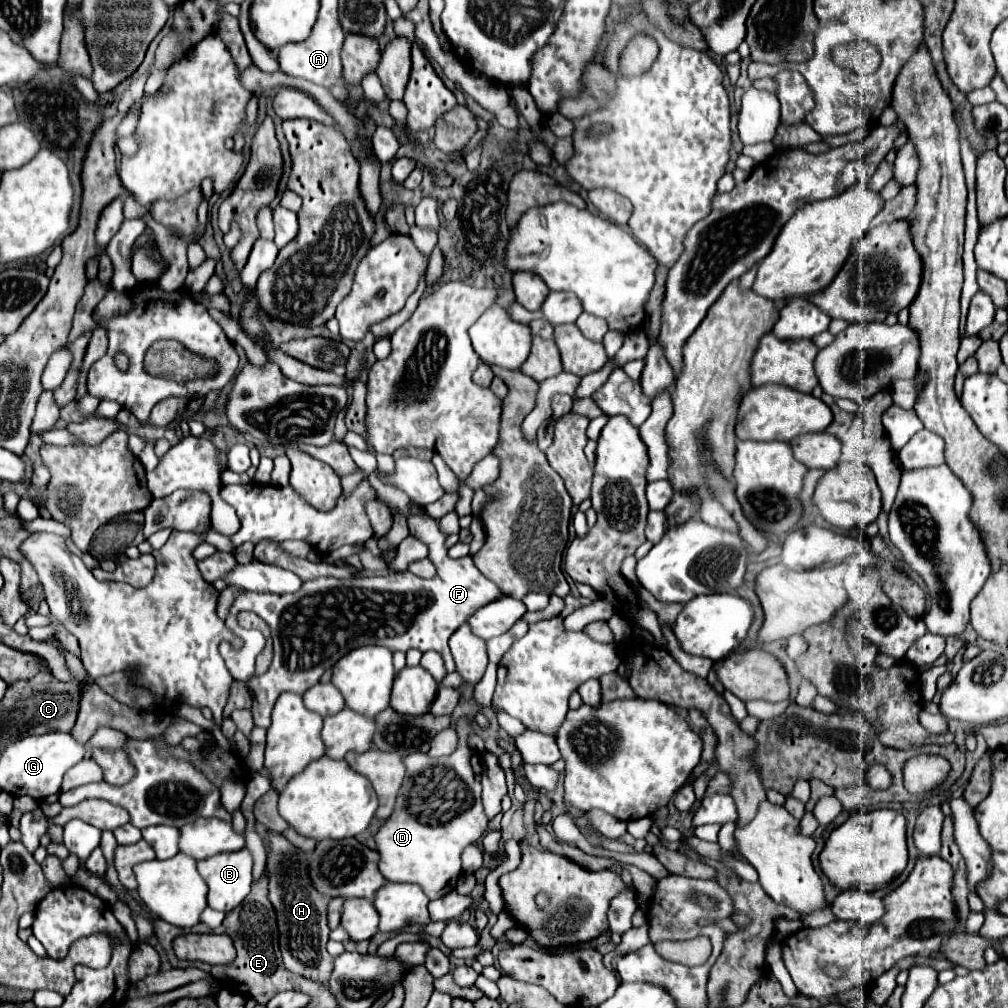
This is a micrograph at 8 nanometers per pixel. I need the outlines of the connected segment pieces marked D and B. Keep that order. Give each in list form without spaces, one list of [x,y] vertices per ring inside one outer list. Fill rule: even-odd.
[[[459,741],[455,753],[439,759],[431,759],[427,753],[411,753],[403,759],[405,779],[397,795],[395,811],[375,833],[375,843],[379,851],[379,871],[387,881],[395,883],[417,883],[423,887],[427,897],[433,901],[451,889],[455,889],[457,879],[461,877],[461,851],[475,843],[485,831],[489,819],[483,813],[481,805],[481,755],[469,749],[467,741]]]
[[[245,847],[197,861],[197,871],[209,887],[207,905],[223,913],[235,909],[251,891],[251,869],[253,857]]]

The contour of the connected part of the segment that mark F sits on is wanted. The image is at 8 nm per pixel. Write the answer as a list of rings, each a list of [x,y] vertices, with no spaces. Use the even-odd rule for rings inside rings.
[[[409,517],[409,531],[431,549],[431,559],[437,567],[433,579],[421,579],[409,571],[385,575],[385,577],[363,577],[333,579],[323,577],[305,581],[299,591],[287,595],[273,593],[241,593],[237,595],[227,627],[239,635],[237,615],[241,611],[257,613],[271,627],[275,643],[275,659],[265,675],[255,677],[255,661],[249,659],[249,651],[233,651],[227,641],[219,645],[219,653],[233,679],[247,681],[253,699],[253,719],[259,727],[271,725],[271,711],[277,697],[283,691],[299,693],[319,683],[319,677],[331,669],[343,655],[361,645],[383,645],[389,651],[435,649],[443,655],[447,671],[455,671],[455,663],[449,651],[449,637],[483,605],[501,597],[495,583],[483,577],[473,559],[449,559],[445,546],[447,536],[439,533],[439,521],[431,517]],[[331,609],[331,613],[329,613]],[[321,665],[321,667],[319,667]]]

